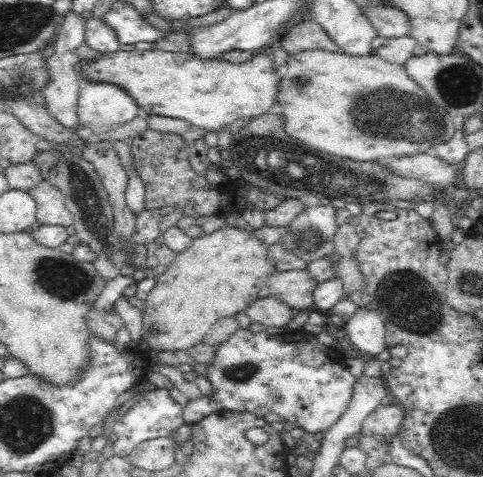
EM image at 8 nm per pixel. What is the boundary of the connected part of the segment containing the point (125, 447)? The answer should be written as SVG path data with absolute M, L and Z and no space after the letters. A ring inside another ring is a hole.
M156 389L145 392L141 395L140 401L130 407L112 426L113 433L116 434L116 441L113 443L114 455L126 458L136 445L154 438L170 437L171 433L184 425L183 408L170 396L168 389Z

